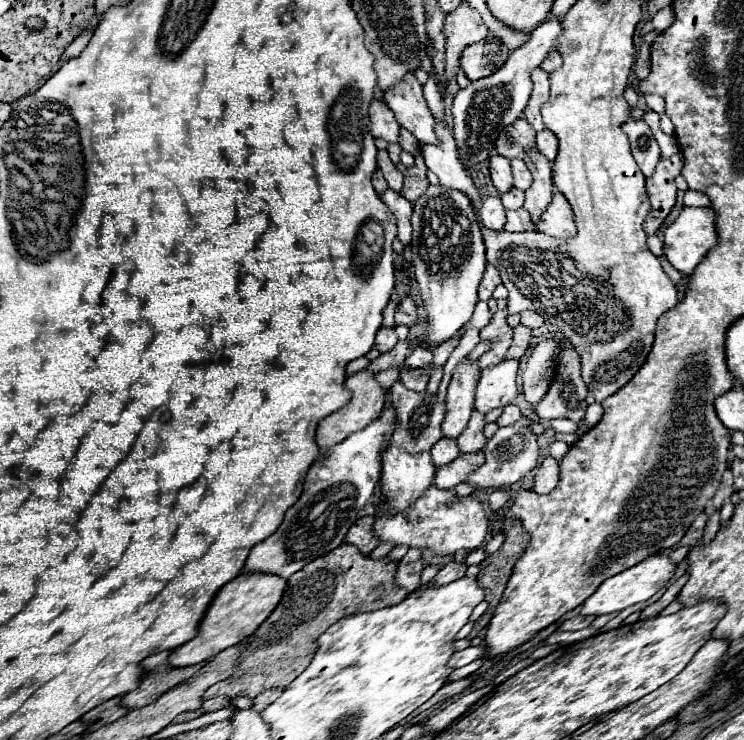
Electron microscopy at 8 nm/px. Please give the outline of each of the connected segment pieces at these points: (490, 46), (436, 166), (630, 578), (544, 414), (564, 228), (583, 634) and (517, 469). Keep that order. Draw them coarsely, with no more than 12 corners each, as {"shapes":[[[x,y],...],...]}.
{"shapes":[[[496,36],[464,48],[460,66],[468,80],[502,68],[510,50]],[[434,118],[436,144],[422,158],[442,186],[470,196],[480,210],[478,188],[456,156],[452,130]],[[652,558],[604,580],[580,614],[620,612],[652,598],[676,564]],[[566,342],[560,370],[536,406],[542,420],[582,422],[588,402],[580,356]],[[556,192],[534,230],[574,238],[576,224],[568,200]],[[592,626],[580,632],[556,630],[544,644],[576,644],[600,634]],[[532,420],[498,428],[466,482],[508,488],[538,466]]]}

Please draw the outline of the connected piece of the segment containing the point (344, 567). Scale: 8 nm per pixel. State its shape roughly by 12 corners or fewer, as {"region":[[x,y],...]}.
{"region":[[350,544],[288,578],[232,680],[256,698],[306,670],[318,636],[404,600],[396,560]]}

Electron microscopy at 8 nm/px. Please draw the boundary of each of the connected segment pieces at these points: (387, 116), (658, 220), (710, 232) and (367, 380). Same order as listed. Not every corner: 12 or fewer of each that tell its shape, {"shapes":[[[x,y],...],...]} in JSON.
{"shapes":[[[380,100],[370,104],[368,130],[386,142],[398,140],[400,124]],[[680,154],[662,158],[646,178],[652,202],[646,234],[654,234],[676,204]],[[684,208],[664,256],[692,274],[716,244],[712,208]],[[372,370],[348,376],[350,402],[318,424],[322,456],[380,416],[388,390]]]}

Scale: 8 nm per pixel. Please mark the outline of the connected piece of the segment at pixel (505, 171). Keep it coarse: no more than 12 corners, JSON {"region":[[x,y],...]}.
{"region":[[492,154],[488,170],[500,194],[512,188],[510,160]]}

